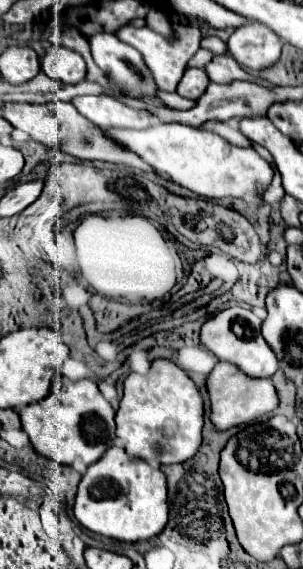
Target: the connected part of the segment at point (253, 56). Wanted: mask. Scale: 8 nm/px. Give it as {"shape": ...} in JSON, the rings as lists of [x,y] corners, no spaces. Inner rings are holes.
{"shape":[[[248,22],[236,28],[228,40],[232,58],[252,70],[264,70],[280,58],[280,38],[260,22]]]}

